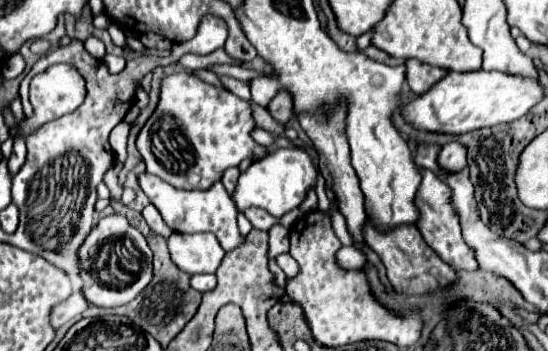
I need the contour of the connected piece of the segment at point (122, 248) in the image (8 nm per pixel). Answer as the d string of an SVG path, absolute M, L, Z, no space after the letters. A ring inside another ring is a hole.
M103 217L79 249L83 295L91 305L119 307L133 301L153 279L153 255L145 237L123 217Z

